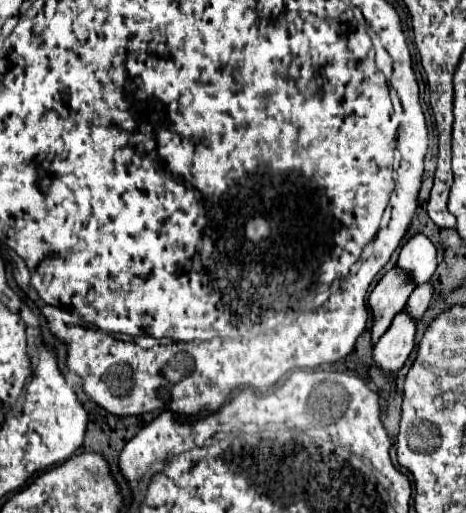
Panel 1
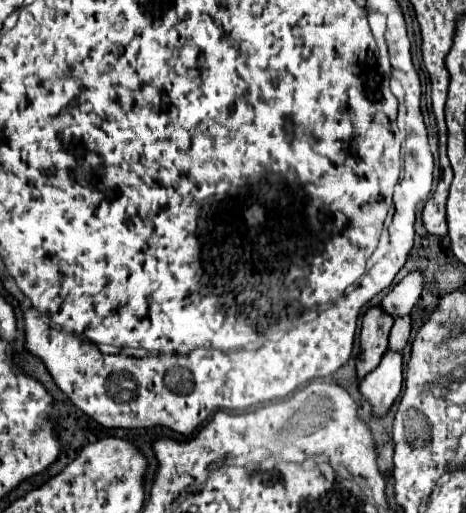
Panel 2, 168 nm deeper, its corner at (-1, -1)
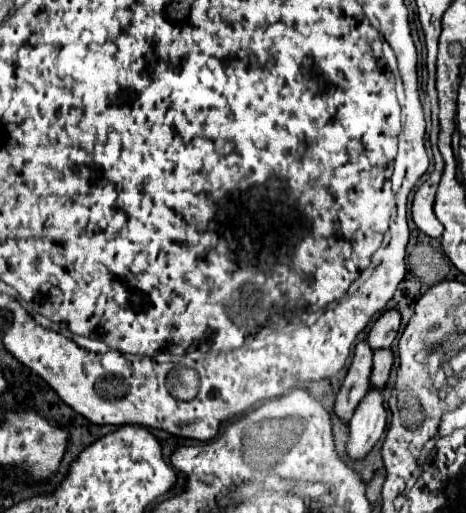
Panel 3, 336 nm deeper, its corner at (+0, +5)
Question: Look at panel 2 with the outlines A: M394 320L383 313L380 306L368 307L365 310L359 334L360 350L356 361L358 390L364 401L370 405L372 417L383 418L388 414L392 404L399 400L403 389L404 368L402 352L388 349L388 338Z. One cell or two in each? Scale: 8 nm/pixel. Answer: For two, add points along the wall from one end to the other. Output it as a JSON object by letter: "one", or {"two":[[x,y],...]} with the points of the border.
{"A":{"two":[[388,349],[382,355],[378,364],[359,384]]}}

